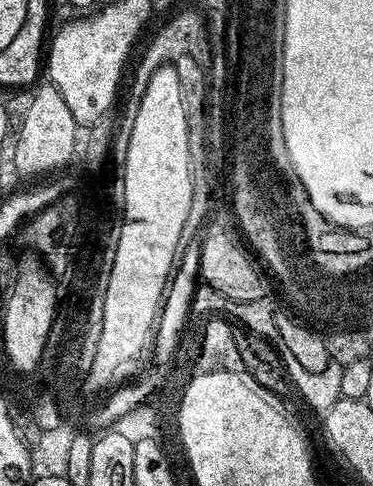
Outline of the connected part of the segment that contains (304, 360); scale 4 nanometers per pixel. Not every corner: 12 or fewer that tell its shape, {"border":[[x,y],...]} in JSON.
{"border":[[194,292],[195,313],[222,315],[279,352],[313,408],[341,397],[343,366],[324,338],[266,296]]}

